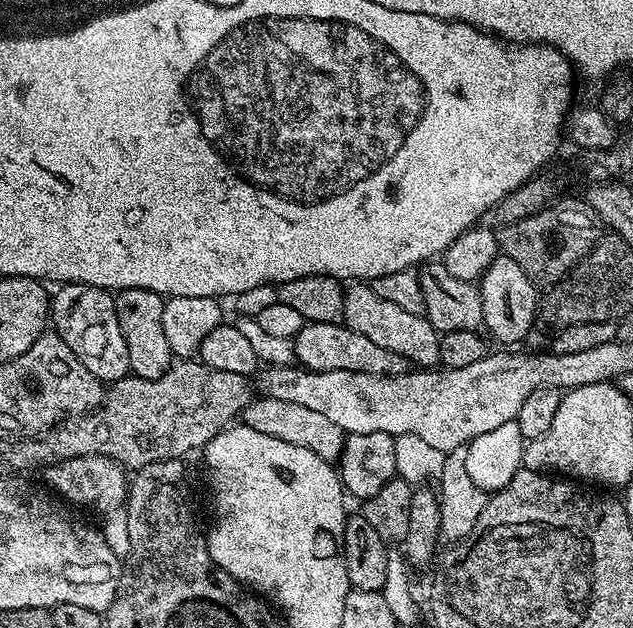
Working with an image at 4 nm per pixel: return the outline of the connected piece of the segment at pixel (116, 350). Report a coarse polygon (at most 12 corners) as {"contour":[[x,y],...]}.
{"contour":[[64,282],[54,333],[110,384],[131,374],[115,294]]}

